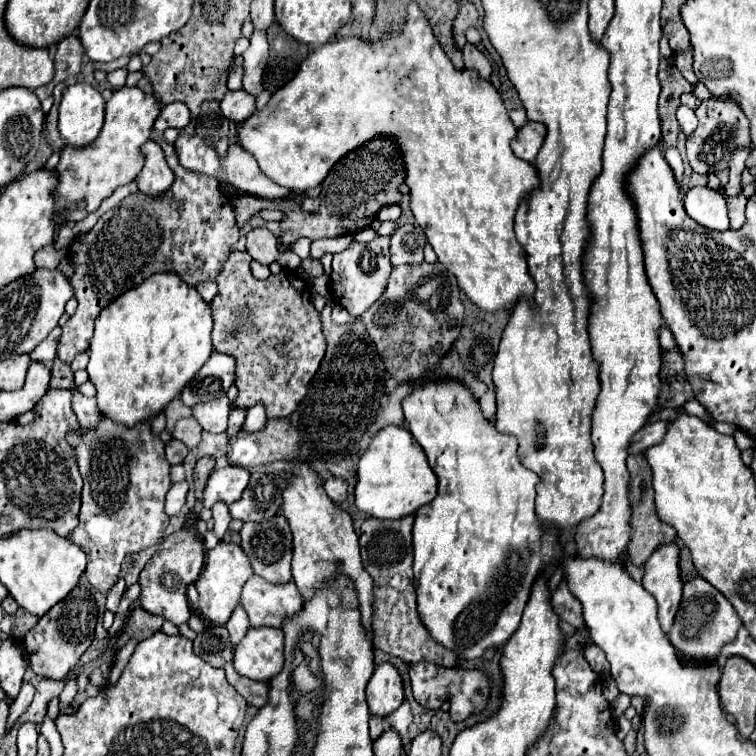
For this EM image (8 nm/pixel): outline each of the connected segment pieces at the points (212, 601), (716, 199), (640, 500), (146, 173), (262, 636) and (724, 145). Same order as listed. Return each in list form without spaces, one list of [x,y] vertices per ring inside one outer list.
[[[219,542],[213,550],[207,552],[207,564],[205,564],[205,570],[201,572],[199,580],[195,582],[197,586],[197,592],[201,596],[201,602],[199,602],[199,612],[211,620],[213,624],[225,624],[235,606],[239,604],[241,600],[241,588],[243,584],[253,576],[253,568],[249,564],[249,558],[245,556],[243,548],[239,544],[233,544],[233,542]]]
[[[707,186],[691,188],[685,194],[685,212],[695,222],[709,230],[729,230],[729,218],[727,218],[727,202],[725,196],[717,190],[711,190]]]
[[[639,452],[639,454],[633,454],[627,458],[627,468],[631,472],[631,482],[629,482],[629,500],[631,500],[631,508],[633,508],[633,520],[631,520],[631,526],[635,528],[635,534],[631,536],[631,544],[627,546],[627,554],[629,554],[629,560],[633,564],[645,564],[647,558],[651,556],[651,552],[655,548],[659,548],[663,542],[671,542],[677,538],[675,534],[675,528],[665,524],[659,516],[657,516],[657,510],[655,510],[655,490],[653,490],[653,484],[651,484],[651,468],[645,460],[645,454]]]
[[[149,140],[149,144],[143,146],[143,152],[145,152],[145,166],[135,178],[139,184],[139,192],[143,192],[145,196],[159,196],[173,186],[175,174],[167,166],[163,150],[157,142]]]
[[[249,628],[233,652],[237,672],[251,680],[269,682],[283,668],[283,642],[281,628]]]
[[[721,98],[703,100],[697,106],[695,114],[699,118],[699,126],[687,138],[687,160],[689,160],[691,168],[697,174],[711,174],[711,172],[715,174],[715,172],[727,170],[733,152],[739,150],[739,148],[749,148],[751,146],[749,124],[747,124],[745,114],[741,112],[741,108],[739,108],[737,102],[733,102],[733,100],[721,100]]]

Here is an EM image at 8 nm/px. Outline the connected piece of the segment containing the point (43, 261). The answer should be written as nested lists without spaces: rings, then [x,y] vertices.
[[[49,244],[35,254],[35,264],[37,264],[37,268],[57,268],[57,264],[61,262],[63,256],[65,256],[63,250],[55,250],[53,244]]]

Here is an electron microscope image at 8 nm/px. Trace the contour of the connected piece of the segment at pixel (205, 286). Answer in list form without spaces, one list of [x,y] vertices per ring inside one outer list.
[[[201,282],[201,284],[197,284],[197,292],[209,304],[213,300],[213,296],[217,294],[217,284],[215,282]]]

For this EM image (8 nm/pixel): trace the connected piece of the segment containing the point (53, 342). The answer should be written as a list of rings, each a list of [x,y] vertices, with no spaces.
[[[57,326],[49,336],[47,340],[43,340],[29,356],[31,360],[37,360],[37,362],[43,362],[47,366],[53,364],[53,360],[57,358],[57,342],[59,342],[59,336],[61,336],[61,326]]]

